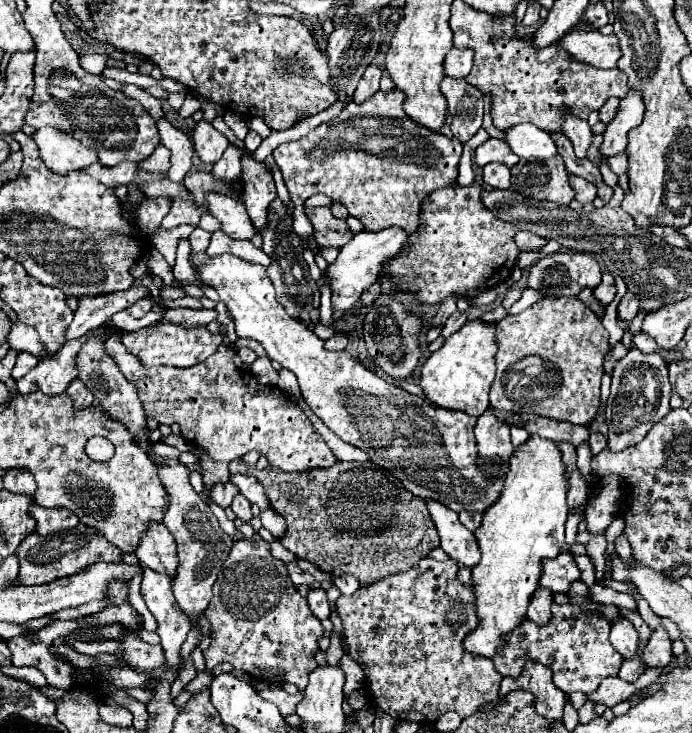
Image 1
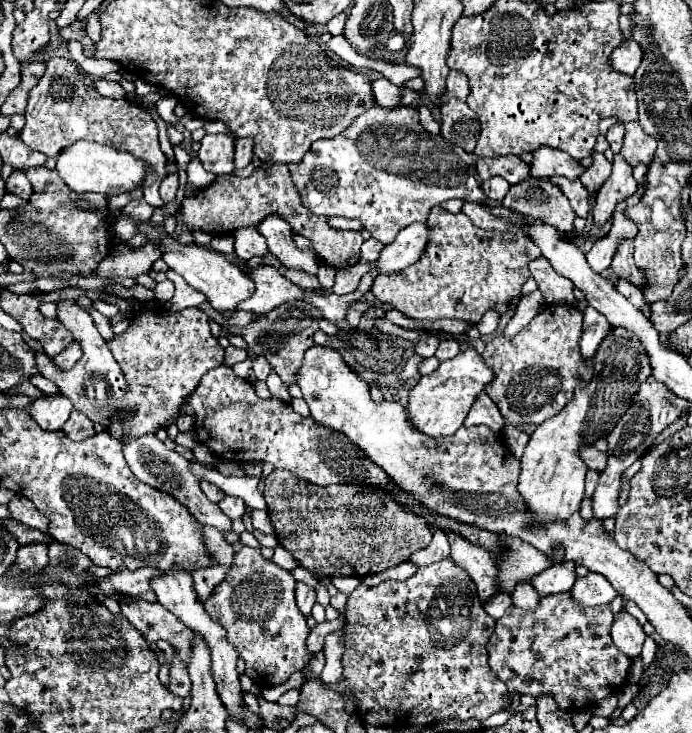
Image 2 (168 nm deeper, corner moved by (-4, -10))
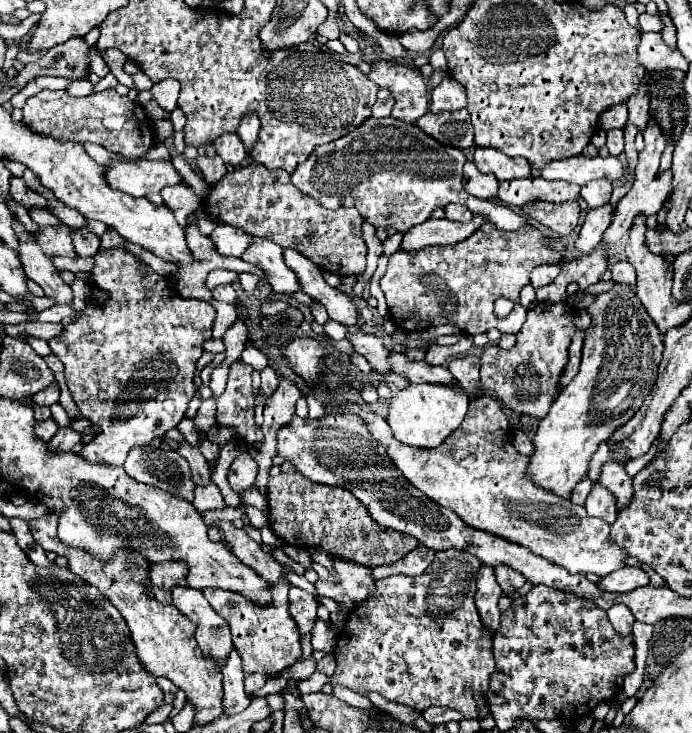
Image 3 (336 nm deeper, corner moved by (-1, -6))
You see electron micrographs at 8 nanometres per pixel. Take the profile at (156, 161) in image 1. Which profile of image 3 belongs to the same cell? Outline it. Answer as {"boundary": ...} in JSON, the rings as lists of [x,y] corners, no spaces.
{"boundary":[[[179,184],[179,186],[167,186],[161,190],[161,196],[167,204],[167,208],[175,214],[177,222],[185,228],[185,222],[187,222],[187,216],[191,212],[195,212],[201,204],[201,200],[197,198],[197,194],[187,188],[185,184]]]}

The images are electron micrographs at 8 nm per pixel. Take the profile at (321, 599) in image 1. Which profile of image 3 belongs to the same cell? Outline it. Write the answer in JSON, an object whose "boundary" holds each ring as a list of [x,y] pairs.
{"boundary":[[[307,658],[307,660],[297,660],[293,666],[291,666],[291,680],[289,680],[289,684],[293,686],[295,684],[295,680],[299,678],[307,678],[309,674],[313,674],[315,672],[315,660],[313,658]]]}

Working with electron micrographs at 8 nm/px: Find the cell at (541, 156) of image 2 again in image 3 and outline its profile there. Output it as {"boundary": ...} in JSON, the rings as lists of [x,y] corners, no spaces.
{"boundary":[[[583,154],[567,158],[567,160],[555,160],[549,162],[543,170],[541,176],[545,180],[565,180],[573,182],[579,186],[585,186],[587,182],[595,178],[605,178],[611,182],[619,182],[625,176],[625,164],[619,158],[607,156],[607,158],[587,158]]]}

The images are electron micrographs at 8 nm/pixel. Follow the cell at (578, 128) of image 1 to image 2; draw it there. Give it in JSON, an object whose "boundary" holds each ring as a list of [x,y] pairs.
{"boundary":[[[594,152],[594,154],[592,154],[592,164],[590,164],[590,166],[584,170],[584,174],[580,176],[580,180],[584,182],[584,186],[586,186],[588,192],[590,192],[590,204],[594,204],[592,196],[594,196],[594,192],[600,188],[600,184],[608,178],[608,174],[610,174],[610,162],[604,158],[602,152]]]}

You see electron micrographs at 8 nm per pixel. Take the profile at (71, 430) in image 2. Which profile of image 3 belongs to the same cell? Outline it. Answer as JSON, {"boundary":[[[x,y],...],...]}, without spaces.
{"boundary":[[[59,428],[59,432],[49,442],[49,450],[53,450],[53,452],[69,452],[79,442],[81,442],[79,432],[75,432],[73,428]]]}

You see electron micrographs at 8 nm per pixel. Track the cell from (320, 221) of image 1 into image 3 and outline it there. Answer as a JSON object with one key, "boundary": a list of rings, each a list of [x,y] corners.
{"boundary":[[[249,164],[235,172],[227,172],[211,188],[203,206],[211,220],[231,224],[251,236],[269,238],[283,248],[295,248],[299,254],[317,262],[325,272],[335,272],[339,276],[359,276],[365,272],[367,246],[361,232],[361,214],[353,208],[325,210],[315,198],[301,194],[301,190],[291,184],[289,172],[267,170],[261,164]]]}

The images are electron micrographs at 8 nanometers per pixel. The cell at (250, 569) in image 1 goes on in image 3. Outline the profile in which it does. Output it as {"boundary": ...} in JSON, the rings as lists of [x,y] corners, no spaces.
{"boundary":[[[281,582],[273,586],[273,604],[265,608],[257,608],[247,598],[219,590],[219,588],[207,588],[203,590],[203,596],[209,600],[211,608],[223,616],[231,628],[233,644],[243,660],[243,672],[245,674],[265,674],[265,676],[277,676],[287,666],[293,666],[301,656],[301,634],[289,616],[289,604],[287,604],[287,592],[289,584]]]}

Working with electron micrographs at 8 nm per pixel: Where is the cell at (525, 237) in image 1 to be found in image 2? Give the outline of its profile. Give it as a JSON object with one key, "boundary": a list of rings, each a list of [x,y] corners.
{"boundary":[[[544,256],[534,258],[528,264],[532,278],[536,280],[540,292],[550,304],[574,304],[574,286],[568,278],[556,274],[550,262]]]}

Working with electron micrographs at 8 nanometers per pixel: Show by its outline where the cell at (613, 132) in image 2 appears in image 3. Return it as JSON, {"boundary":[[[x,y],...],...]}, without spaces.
{"boundary":[[[609,130],[607,132],[607,148],[611,156],[623,154],[623,130]]]}

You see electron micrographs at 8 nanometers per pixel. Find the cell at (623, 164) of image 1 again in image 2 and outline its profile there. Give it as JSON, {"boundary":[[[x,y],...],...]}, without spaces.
{"boundary":[[[638,122],[626,124],[626,136],[624,136],[624,146],[622,146],[622,154],[624,158],[630,162],[632,168],[636,168],[638,164],[650,164],[652,156],[656,152],[656,140],[652,136],[648,136]]]}

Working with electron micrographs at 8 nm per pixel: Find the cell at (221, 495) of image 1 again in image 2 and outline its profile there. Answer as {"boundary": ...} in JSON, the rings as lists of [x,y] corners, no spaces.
{"boundary":[[[202,480],[202,482],[200,482],[200,486],[202,486],[202,492],[204,492],[204,494],[214,502],[214,504],[218,504],[218,502],[220,502],[220,498],[224,498],[224,496],[226,496],[218,486],[214,486],[214,484],[210,484],[210,482],[204,482],[204,480]]]}

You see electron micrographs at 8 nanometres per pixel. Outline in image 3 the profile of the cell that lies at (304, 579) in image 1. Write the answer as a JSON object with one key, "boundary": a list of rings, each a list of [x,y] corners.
{"boundary":[[[291,586],[289,590],[289,614],[297,622],[301,636],[311,634],[317,620],[317,600],[305,590]]]}

